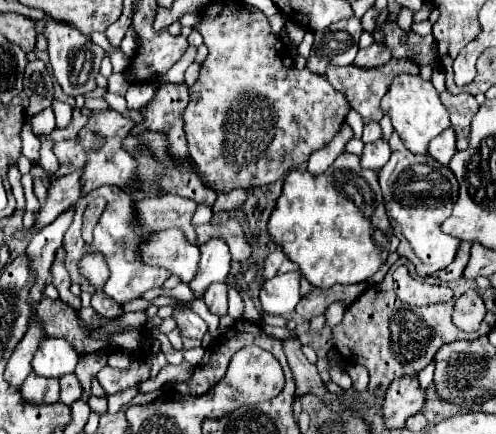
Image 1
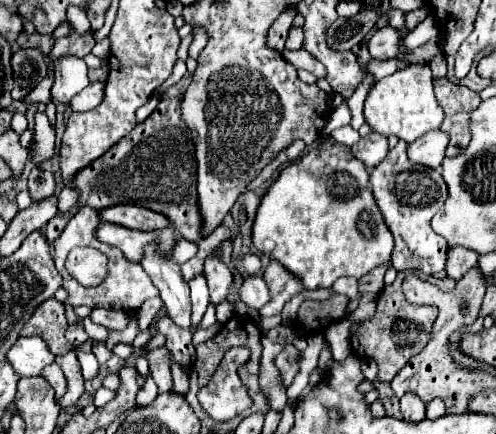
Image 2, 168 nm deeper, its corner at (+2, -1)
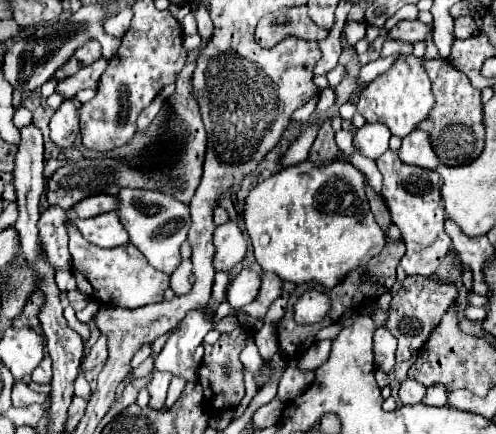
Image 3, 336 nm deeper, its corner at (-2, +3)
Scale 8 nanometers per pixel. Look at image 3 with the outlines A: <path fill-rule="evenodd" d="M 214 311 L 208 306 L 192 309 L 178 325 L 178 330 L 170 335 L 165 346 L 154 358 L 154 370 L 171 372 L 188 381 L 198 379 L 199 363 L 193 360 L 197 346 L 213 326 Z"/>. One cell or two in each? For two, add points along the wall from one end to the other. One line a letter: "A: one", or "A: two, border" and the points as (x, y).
A: one

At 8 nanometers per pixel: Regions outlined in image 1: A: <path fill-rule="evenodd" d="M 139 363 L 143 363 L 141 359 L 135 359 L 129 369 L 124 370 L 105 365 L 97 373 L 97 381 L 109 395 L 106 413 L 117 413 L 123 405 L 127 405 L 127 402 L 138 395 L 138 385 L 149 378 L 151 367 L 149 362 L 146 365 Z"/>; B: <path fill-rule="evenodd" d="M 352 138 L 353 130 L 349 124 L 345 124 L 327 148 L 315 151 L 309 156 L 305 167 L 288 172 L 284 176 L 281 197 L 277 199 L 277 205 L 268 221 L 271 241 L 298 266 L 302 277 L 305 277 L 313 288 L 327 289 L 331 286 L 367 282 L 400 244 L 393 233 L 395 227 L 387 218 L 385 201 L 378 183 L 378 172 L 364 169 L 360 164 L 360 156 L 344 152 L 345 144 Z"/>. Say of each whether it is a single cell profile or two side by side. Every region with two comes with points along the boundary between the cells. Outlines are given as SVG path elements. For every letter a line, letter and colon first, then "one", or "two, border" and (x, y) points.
A: two, border (137, 386), (125, 388), (109, 396)
B: two, border (343, 151), (321, 174), (312, 174), (305, 167)

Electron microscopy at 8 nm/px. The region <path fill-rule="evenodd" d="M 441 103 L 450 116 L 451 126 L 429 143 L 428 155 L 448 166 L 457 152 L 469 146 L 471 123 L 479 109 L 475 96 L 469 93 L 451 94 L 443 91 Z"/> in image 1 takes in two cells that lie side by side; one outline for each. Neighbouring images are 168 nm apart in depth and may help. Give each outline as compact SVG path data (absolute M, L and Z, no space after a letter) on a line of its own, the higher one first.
M446 90L440 94L440 99L450 116L450 127L456 133L456 148L458 152L463 152L469 146L471 123L479 105L475 96L469 93L451 94Z
M450 126L429 143L428 155L446 166L457 152L456 133Z

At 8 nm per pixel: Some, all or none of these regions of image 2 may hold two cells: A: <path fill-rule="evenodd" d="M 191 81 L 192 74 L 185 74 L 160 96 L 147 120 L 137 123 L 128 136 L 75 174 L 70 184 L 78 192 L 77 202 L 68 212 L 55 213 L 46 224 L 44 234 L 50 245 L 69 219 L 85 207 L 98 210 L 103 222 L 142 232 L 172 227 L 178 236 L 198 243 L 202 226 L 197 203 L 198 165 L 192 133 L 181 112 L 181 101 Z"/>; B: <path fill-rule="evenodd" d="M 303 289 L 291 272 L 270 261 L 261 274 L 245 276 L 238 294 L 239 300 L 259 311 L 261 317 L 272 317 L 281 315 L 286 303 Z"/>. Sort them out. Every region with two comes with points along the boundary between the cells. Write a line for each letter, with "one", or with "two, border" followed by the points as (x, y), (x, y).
A: two, border (98, 210), (116, 203), (135, 203), (161, 214), (170, 226)
B: two, border (261, 274), (269, 298), (257, 310)

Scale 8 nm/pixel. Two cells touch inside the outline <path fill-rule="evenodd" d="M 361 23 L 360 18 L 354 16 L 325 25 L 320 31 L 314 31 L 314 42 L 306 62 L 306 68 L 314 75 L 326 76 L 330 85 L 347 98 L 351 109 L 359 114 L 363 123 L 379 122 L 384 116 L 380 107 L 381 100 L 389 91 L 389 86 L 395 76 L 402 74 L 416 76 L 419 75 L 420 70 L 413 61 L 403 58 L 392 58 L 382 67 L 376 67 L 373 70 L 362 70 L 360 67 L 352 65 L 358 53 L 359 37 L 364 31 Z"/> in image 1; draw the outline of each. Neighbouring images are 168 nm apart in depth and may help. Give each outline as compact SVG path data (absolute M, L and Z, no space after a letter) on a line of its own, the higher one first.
M357 16L342 19L314 31L306 68L314 75L326 76L330 66L345 67L353 64L359 49L359 37L364 31Z
M392 58L388 63L383 64L382 67L376 67L373 70L362 70L352 64L345 67L330 66L327 70L326 78L338 93L342 93L347 98L351 109L359 114L363 123L369 123L379 122L384 116L380 103L387 91L389 91L389 86L391 86L395 76L402 74L416 76L419 75L419 71L419 66L409 59Z

